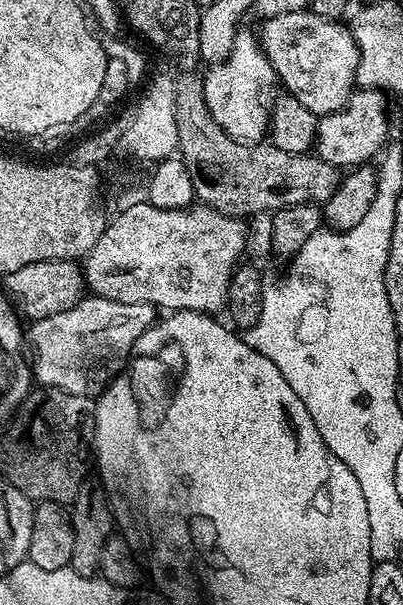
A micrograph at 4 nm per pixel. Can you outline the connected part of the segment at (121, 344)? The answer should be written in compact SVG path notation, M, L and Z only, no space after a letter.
M95 295L85 296L71 309L29 326L33 378L45 388L95 398L98 393L96 384L100 380L107 383L122 372L133 356L137 339L157 320L158 309L154 305L137 301L131 305Z

